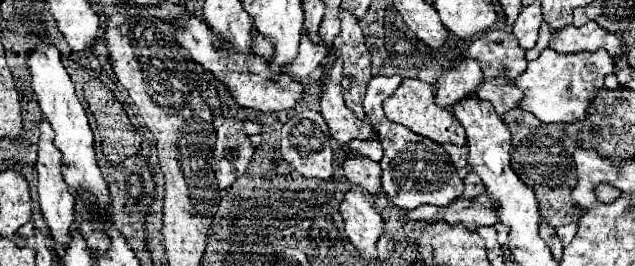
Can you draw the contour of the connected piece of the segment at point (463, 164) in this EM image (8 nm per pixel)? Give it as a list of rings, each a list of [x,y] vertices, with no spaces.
[[[447,144],[447,146],[445,146],[445,152],[449,154],[449,158],[453,160],[453,164],[455,164],[457,170],[467,168],[467,154],[469,154],[469,148],[467,148],[467,146],[459,148],[459,146],[451,146],[451,144]]]

